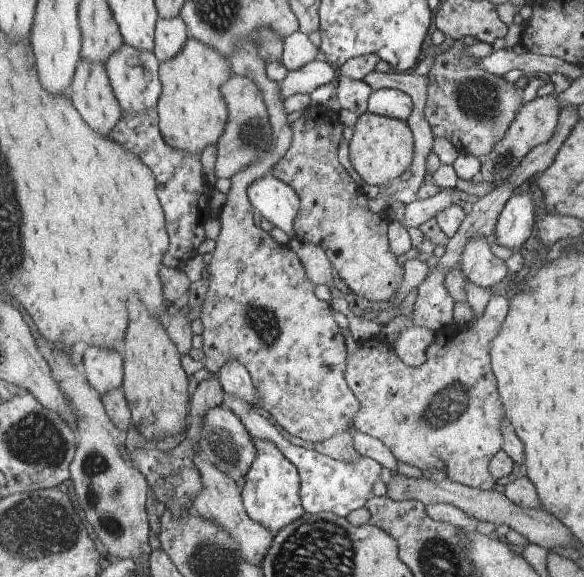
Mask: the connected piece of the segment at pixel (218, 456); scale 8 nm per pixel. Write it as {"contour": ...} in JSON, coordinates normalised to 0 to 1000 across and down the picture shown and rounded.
{"contour":[[[385,702],[356,712],[356,719],[349,726],[342,780],[360,801],[366,801],[380,816],[397,823],[397,830],[402,832],[420,827],[438,792],[432,752],[414,726]]]}

